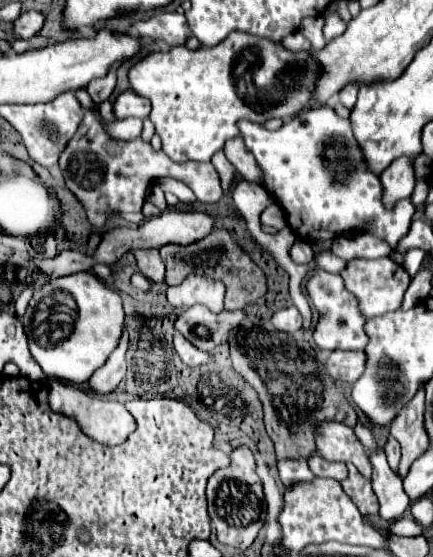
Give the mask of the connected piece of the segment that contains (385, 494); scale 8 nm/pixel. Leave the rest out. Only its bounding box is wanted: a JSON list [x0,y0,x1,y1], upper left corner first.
[354,422,411,522]

